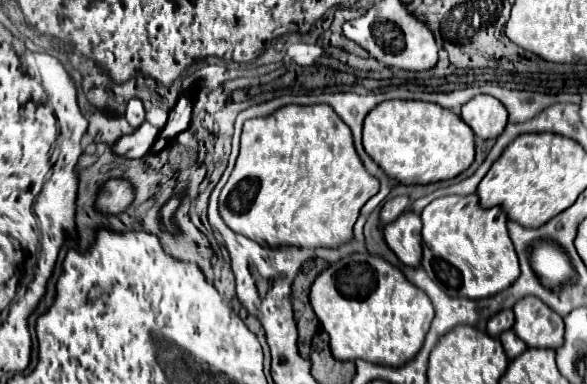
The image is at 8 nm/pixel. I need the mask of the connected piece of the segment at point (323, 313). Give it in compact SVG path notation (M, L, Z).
M350 254L340 262L332 264L326 272L322 272L310 290L312 308L322 324L322 328L330 336L332 356L338 360L366 360L382 366L404 366L410 362L424 344L424 336L432 324L434 308L430 298L418 290L412 282L406 282L404 274L388 264L382 258L372 254Z

